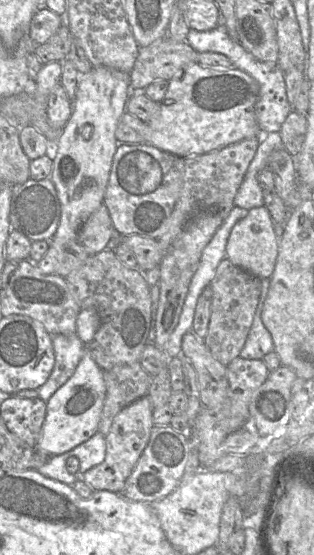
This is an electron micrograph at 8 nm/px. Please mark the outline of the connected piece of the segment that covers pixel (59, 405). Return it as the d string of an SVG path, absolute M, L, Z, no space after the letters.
M85 350L74 374L47 402L46 417L36 451L57 456L89 440L98 432L105 394L103 370Z

